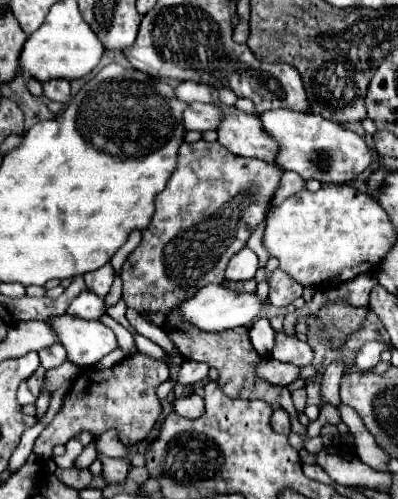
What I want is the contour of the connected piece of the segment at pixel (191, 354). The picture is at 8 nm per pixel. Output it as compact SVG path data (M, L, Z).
M177 312L167 316L167 336L175 342L175 346L179 348L179 352L183 354L183 358L187 360L195 360L195 362L205 362L213 368L217 368L219 372L219 388L223 390L225 396L229 398L247 398L247 400L265 400L269 404L281 404L289 414L295 414L295 406L291 400L291 394L287 388L279 388L273 386L265 380L257 380L257 376L253 376L253 360L257 360L257 352L251 344L247 327L237 327L225 330L219 333L205 332L201 330L191 330L193 326L187 320L181 320L181 316L177 316Z

